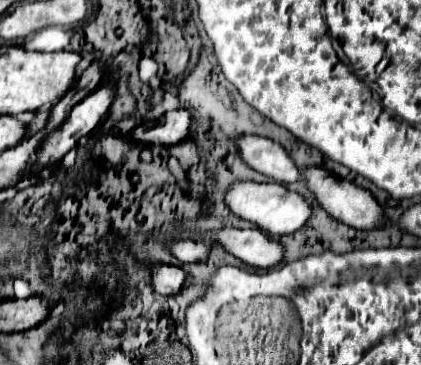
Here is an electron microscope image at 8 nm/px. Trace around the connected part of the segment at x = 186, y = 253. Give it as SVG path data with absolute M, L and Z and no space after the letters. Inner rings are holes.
M174 239L168 245L168 251L180 261L180 263L196 263L208 259L208 247L204 243L196 243L190 239Z

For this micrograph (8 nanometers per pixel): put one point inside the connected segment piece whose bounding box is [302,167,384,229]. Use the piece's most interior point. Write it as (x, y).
(352, 205)

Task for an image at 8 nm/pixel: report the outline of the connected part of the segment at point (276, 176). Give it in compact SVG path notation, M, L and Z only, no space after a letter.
M258 135L236 137L240 159L254 171L266 175L276 183L292 183L300 179L300 169L290 159L286 149L272 139Z

